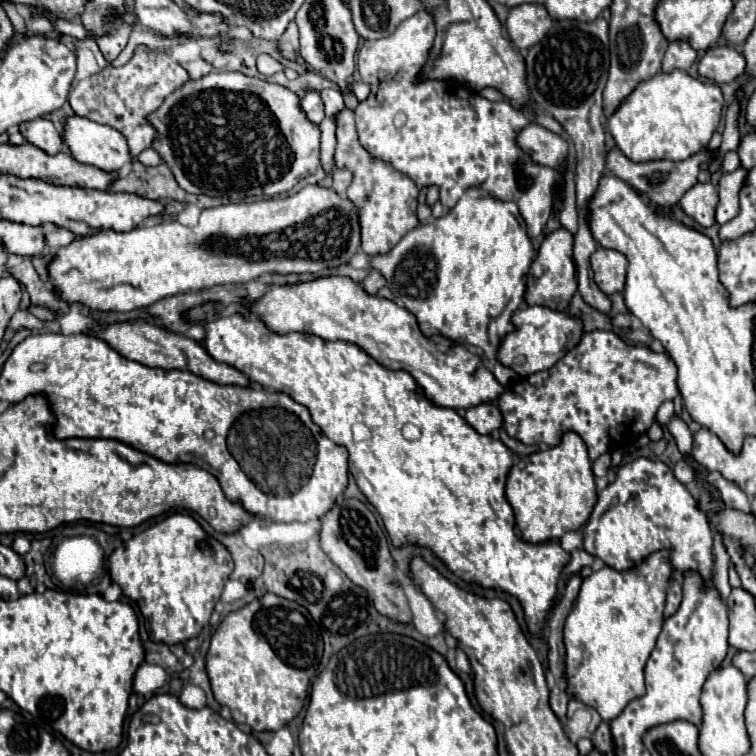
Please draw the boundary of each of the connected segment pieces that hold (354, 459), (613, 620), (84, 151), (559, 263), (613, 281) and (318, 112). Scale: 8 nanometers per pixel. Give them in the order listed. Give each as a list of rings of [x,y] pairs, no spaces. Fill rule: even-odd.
[[[205,302],[187,310],[183,316],[203,326],[205,338],[201,344],[211,358],[241,370],[265,388],[291,396],[309,410],[311,420],[327,438],[349,450],[349,470],[359,490],[381,514],[393,546],[405,542],[427,546],[459,578],[517,596],[525,610],[529,630],[541,636],[545,616],[557,594],[561,568],[569,562],[569,554],[555,540],[533,546],[517,536],[513,510],[505,498],[505,482],[513,466],[513,452],[501,440],[475,432],[453,408],[431,404],[411,374],[383,368],[355,344],[329,342],[301,332],[277,334],[269,330],[259,316],[247,318],[239,312],[223,316],[223,304],[219,302]]]
[[[655,552],[651,554],[641,566],[635,570],[617,572],[609,566],[605,566],[599,572],[593,572],[589,578],[583,580],[579,596],[575,600],[575,606],[571,614],[565,620],[563,630],[563,644],[565,644],[565,680],[571,700],[579,700],[591,708],[595,708],[601,716],[601,720],[611,722],[623,708],[631,702],[643,696],[645,692],[645,664],[655,648],[655,640],[661,632],[663,624],[663,604],[665,594],[669,588],[671,578],[671,564],[669,564],[669,552]]]
[[[73,114],[73,116],[67,116],[63,120],[63,142],[65,142],[65,146],[69,148],[69,152],[75,160],[79,160],[83,164],[89,164],[89,166],[95,166],[95,168],[101,168],[105,172],[121,170],[127,162],[131,162],[127,142],[115,128],[97,124],[93,120],[83,118],[83,116]]]
[[[559,228],[543,240],[537,258],[529,270],[529,284],[525,292],[527,304],[541,304],[551,308],[551,304],[565,306],[573,298],[573,294],[577,292],[577,278],[575,278],[575,264],[571,250],[573,250],[573,234],[567,228]]]
[[[597,248],[591,254],[591,268],[595,272],[597,286],[607,294],[623,292],[625,288],[625,272],[627,272],[627,258],[617,250]]]
[[[309,90],[309,92],[303,96],[301,106],[303,106],[303,110],[307,112],[307,116],[309,116],[309,120],[311,120],[311,122],[319,124],[319,122],[323,120],[323,116],[325,116],[325,114],[323,114],[323,102],[321,102],[319,92]]]

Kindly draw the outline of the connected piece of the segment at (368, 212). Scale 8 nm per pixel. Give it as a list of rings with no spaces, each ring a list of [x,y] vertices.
[[[345,108],[339,114],[337,124],[337,148],[335,148],[335,166],[349,168],[353,172],[353,182],[347,188],[347,196],[359,206],[359,224],[361,224],[361,250],[369,256],[381,256],[391,252],[391,248],[421,222],[417,218],[417,194],[419,188],[403,174],[395,172],[387,162],[373,158],[357,138],[353,110]]]

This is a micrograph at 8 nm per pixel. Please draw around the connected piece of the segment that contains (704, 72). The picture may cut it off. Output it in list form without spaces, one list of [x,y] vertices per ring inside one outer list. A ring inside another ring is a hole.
[[[713,46],[699,62],[699,74],[717,84],[733,82],[745,72],[743,54],[731,46]]]

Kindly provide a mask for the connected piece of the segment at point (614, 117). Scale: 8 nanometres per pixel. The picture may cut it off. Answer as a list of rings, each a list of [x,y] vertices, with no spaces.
[[[683,70],[671,74],[657,72],[653,78],[637,84],[637,88],[617,106],[617,110],[607,118],[607,132],[613,136],[619,150],[633,162],[649,160],[685,160],[691,154],[703,150],[715,132],[723,110],[723,94],[717,84],[705,84],[697,78],[691,78]]]

